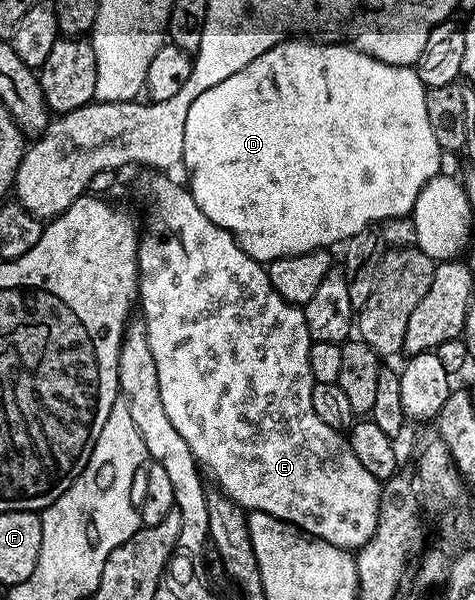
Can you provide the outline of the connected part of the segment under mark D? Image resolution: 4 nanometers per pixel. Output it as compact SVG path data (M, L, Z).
M310 37L285 39L283 43L268 49L268 53L260 53L256 61L244 65L240 73L232 73L232 77L220 81L220 85L204 89L204 93L192 101L184 121L184 157L181 161L181 166L186 167L190 174L188 189L196 205L204 209L204 217L231 231L244 253L248 253L258 263L269 265L280 257L333 248L333 243L349 241L356 233L367 230L371 225L380 225L388 217L410 215L420 189L424 189L424 185L428 185L428 181L435 179L443 170L444 152L440 145L436 145L432 125L428 121L427 90L414 67L388 65L368 53L356 50L349 43L315 41Z

